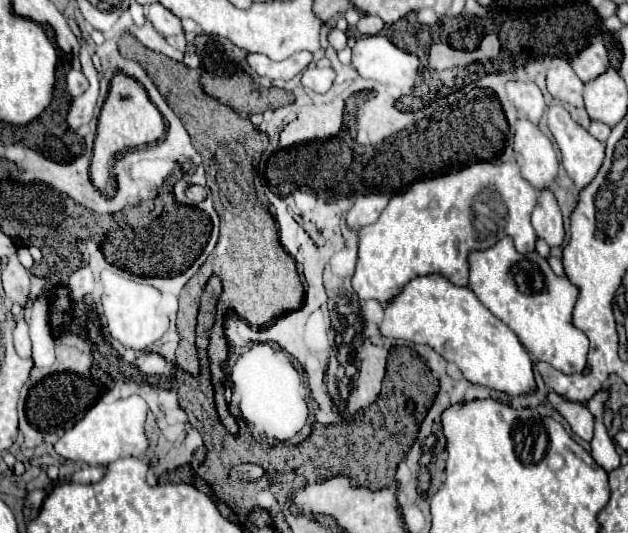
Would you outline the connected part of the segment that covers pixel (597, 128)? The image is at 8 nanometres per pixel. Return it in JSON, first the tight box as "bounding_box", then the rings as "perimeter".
{"bounding_box":[589,121,609,143],"perimeter":[[[591,121],[591,127],[589,127],[589,133],[597,139],[597,141],[601,141],[601,143],[605,143],[607,141],[607,137],[609,137],[609,127],[605,125],[605,123],[599,123],[599,121]]]}

